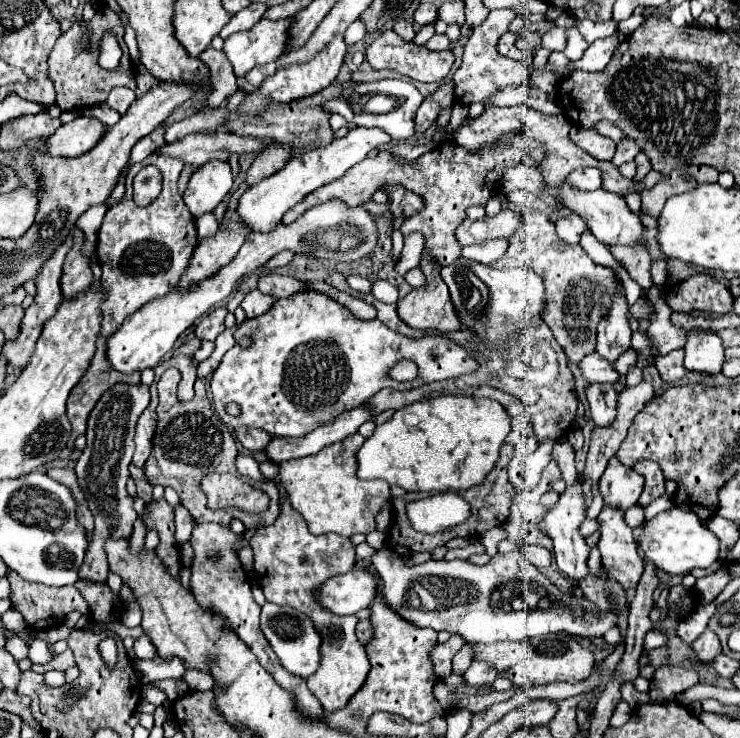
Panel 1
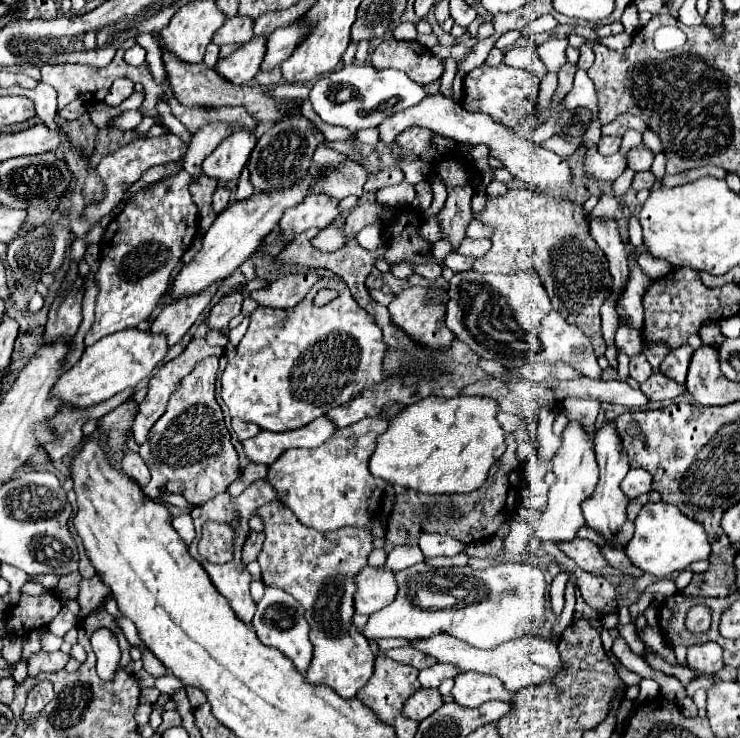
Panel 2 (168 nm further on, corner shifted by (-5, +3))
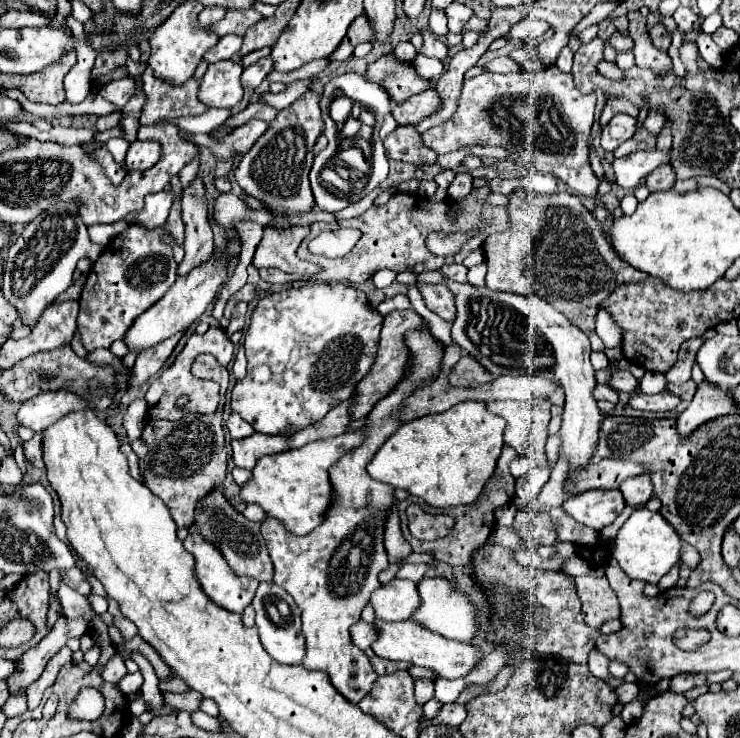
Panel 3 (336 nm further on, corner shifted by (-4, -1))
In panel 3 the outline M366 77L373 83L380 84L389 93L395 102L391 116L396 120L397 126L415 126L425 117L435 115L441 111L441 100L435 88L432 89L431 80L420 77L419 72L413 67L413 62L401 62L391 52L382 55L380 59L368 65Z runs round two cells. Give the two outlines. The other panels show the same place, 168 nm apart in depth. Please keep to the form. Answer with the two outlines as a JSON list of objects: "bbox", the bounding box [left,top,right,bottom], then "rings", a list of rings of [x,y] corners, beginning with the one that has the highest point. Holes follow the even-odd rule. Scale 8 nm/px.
[{"bbox":[365,52,432,104],"rings":[[[394,52],[382,55],[380,59],[368,65],[365,75],[373,83],[380,84],[395,104],[432,88],[431,80],[420,77],[413,67],[413,62],[401,62]]]},{"bbox":[391,88,441,126],"rings":[[[435,88],[409,97],[402,103],[394,104],[391,116],[396,120],[397,126],[415,126],[425,117],[435,115],[441,111],[441,100]]]}]

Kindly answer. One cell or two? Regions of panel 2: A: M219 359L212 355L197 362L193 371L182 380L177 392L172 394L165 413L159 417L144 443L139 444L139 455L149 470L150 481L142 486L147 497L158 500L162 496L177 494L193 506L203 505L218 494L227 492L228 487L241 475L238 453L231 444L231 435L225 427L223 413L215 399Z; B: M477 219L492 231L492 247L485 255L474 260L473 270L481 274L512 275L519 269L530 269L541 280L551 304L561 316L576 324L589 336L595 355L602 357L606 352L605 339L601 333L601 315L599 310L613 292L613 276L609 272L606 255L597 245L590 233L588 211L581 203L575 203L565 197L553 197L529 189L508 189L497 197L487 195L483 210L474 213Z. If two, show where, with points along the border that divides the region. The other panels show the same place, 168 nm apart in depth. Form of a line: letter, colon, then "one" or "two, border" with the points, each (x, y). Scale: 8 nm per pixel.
A: one
B: one

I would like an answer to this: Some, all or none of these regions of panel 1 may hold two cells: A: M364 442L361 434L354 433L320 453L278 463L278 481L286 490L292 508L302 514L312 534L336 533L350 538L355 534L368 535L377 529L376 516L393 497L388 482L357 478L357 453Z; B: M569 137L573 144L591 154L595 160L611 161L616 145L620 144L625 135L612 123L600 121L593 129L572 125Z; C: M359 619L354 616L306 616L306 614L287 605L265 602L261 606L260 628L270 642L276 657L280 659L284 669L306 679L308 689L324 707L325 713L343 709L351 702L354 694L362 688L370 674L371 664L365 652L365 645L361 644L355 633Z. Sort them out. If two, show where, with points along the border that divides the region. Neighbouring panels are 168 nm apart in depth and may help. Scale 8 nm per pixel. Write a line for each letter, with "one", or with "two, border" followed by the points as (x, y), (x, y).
A: one
B: two, border (592, 129), (606, 135), (616, 144)
C: two, border (309, 618), (319, 634), (321, 643), (319, 665), (306, 679)

